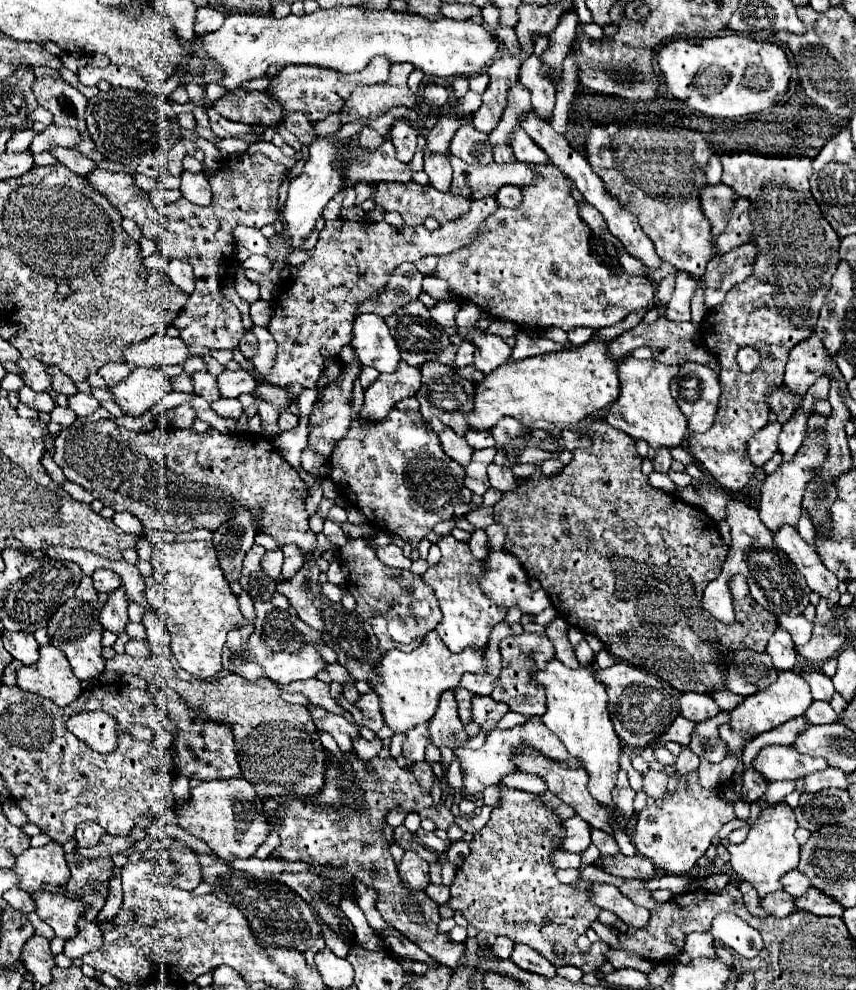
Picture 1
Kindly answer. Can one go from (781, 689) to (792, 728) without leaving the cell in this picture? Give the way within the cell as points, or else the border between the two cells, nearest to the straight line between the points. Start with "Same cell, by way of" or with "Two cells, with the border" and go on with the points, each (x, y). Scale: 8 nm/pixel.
Two cells, with the border (745, 767), (743, 761), (744, 748), (754, 738), (776, 729), (778, 726), (788, 722), (788, 720), (796, 718), (796, 716), (804, 715)

